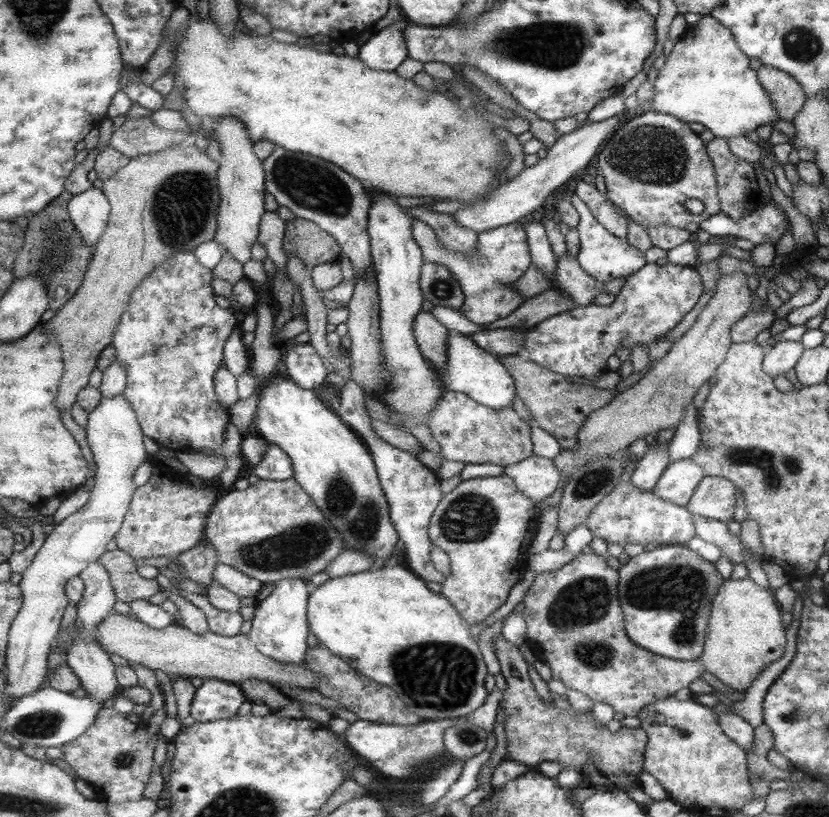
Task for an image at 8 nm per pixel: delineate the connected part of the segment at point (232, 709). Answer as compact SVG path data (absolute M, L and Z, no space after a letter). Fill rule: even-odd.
M205 679L195 690L189 714L198 723L231 718L245 702L245 696L241 692L233 683Z

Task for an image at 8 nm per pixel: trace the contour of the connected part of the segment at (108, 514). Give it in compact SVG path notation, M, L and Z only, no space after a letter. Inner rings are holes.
M125 394L113 398L103 396L101 404L88 416L85 430L97 466L91 498L79 512L56 525L30 567L22 574L19 584L24 606L10 632L6 660L9 677L5 692L11 701L15 701L14 704L43 686L49 672L51 648L60 636L63 614L69 604L66 585L107 553L107 544L118 535L131 509L136 488L133 482L135 470L149 456L137 413Z

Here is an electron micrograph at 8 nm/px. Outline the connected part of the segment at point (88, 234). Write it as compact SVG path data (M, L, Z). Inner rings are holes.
M91 186L86 191L73 196L68 205L71 220L75 228L83 235L83 241L89 247L97 246L106 234L112 205L102 187Z

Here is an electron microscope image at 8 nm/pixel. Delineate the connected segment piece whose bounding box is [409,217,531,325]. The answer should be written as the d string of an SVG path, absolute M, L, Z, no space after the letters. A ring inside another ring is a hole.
M411 217L414 240L422 249L425 262L439 263L449 269L449 272L459 283L463 293L463 302L458 311L465 315L473 324L484 325L511 314L521 303L523 297L514 287L514 282L521 276L531 263L529 245L526 241L523 227L517 223L507 223L491 230L478 233L478 244L471 256L463 252L451 252L439 240L430 227L421 220Z

